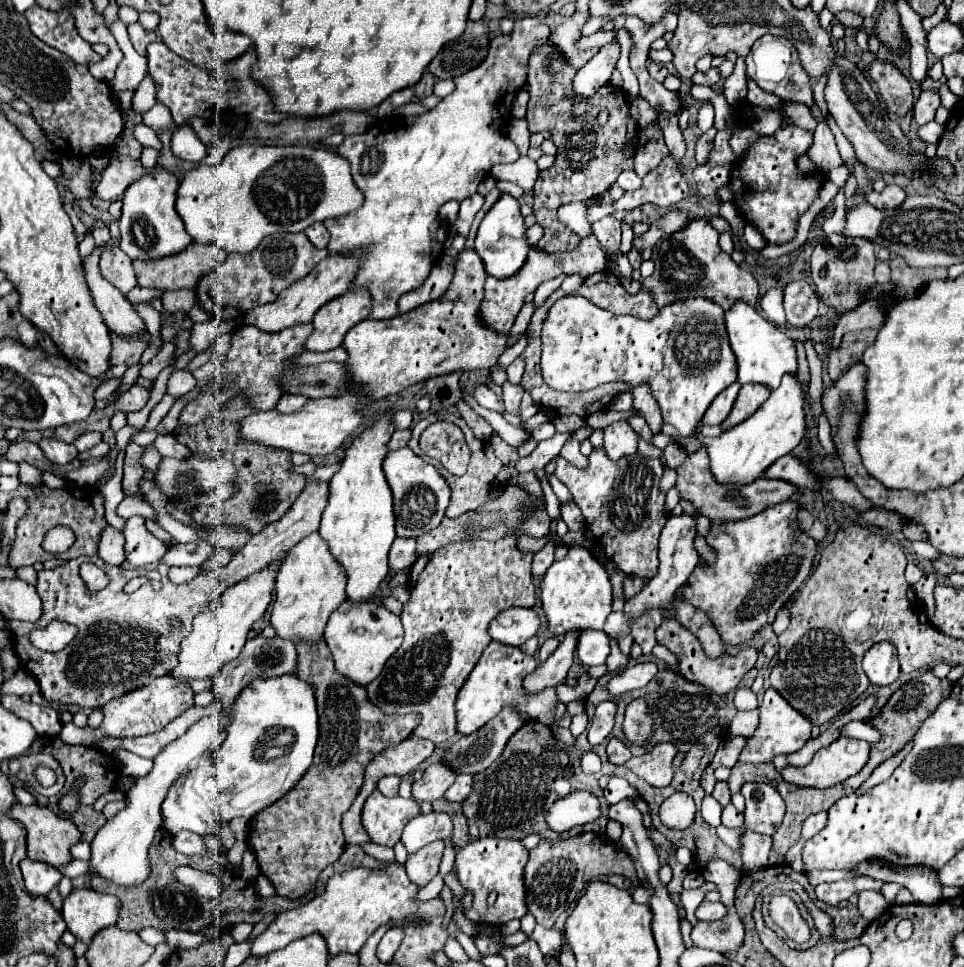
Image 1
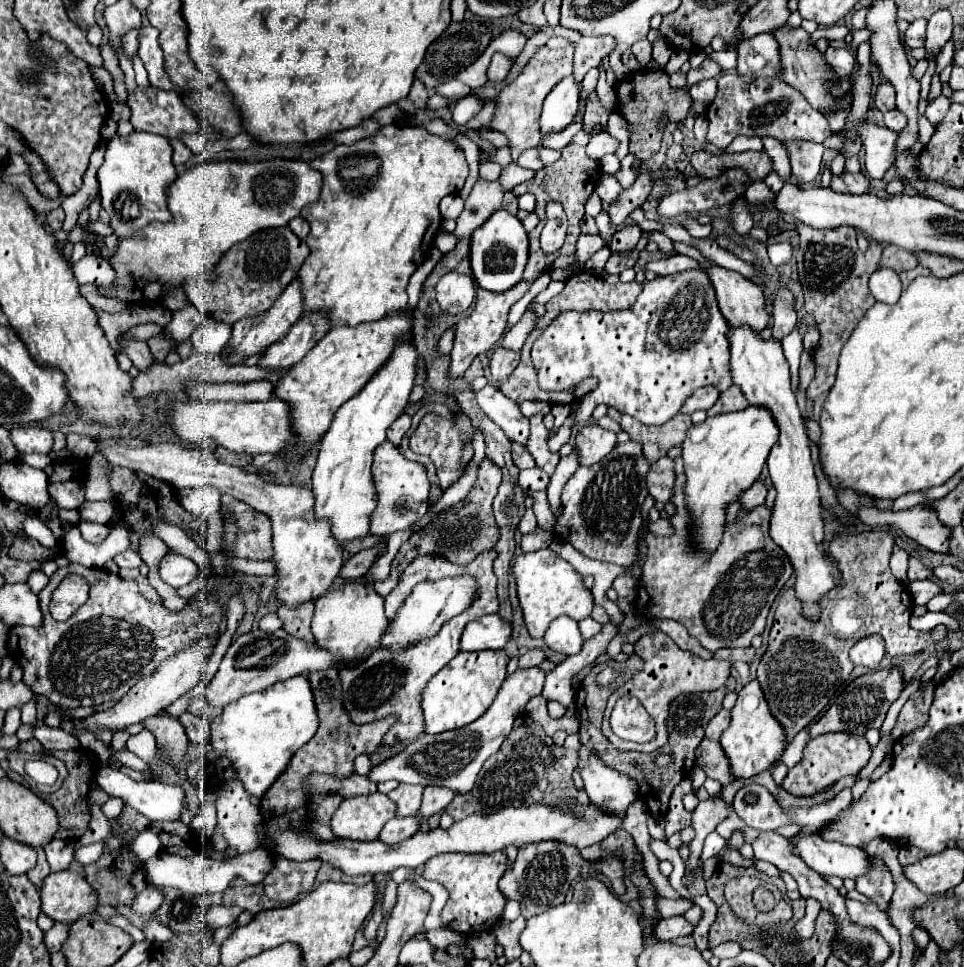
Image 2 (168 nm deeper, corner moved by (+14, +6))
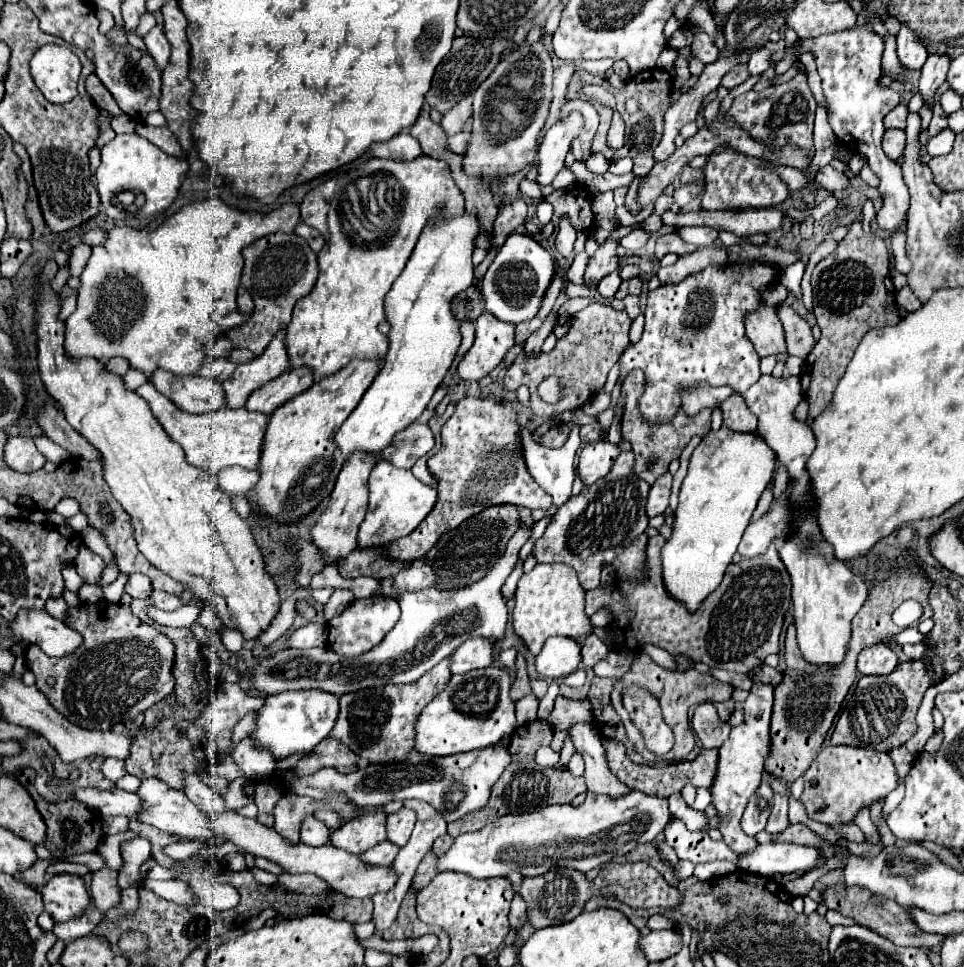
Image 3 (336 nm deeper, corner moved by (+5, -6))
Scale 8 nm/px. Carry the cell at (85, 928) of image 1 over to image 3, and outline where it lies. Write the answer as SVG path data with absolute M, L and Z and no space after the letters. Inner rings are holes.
M56 874L42 888L44 910L54 918L54 922L66 922L80 916L90 904L84 880L76 874Z

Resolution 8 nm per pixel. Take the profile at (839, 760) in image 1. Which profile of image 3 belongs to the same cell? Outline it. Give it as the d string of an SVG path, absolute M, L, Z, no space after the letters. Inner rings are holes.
M824 746L814 764L806 770L804 782L806 788L800 800L804 802L808 816L828 826L852 824L854 816L864 806L872 806L874 802L886 798L900 784L896 766L886 752L856 746Z

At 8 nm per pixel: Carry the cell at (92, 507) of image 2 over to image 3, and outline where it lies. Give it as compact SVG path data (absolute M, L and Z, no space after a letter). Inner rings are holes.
M92 526L84 528L84 530L80 532L80 536L82 536L82 542L84 542L90 550L94 550L98 556L102 556L106 566L110 566L110 562L112 562L112 552L110 552L110 548L106 546L104 536L102 536L98 530L94 530Z

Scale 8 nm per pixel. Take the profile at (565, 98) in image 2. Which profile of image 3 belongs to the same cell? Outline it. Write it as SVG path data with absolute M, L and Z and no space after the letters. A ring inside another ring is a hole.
M572 112L568 116L568 120L564 122L556 122L544 136L540 150L538 150L538 178L536 182L540 186L552 184L552 180L556 178L556 174L562 170L564 166L564 158L570 150L570 142L574 140L574 136L578 136L578 132L582 130L582 116L578 112Z

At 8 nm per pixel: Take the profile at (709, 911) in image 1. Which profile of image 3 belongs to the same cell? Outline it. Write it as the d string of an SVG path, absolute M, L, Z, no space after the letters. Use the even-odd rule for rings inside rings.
M652 914L648 918L648 922L646 922L646 928L650 928L650 930L664 930L664 928L672 928L672 922L670 922L670 918L666 918L662 914Z

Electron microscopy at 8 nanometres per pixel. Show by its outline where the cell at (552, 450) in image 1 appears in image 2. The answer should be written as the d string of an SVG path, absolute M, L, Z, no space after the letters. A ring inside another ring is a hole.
M685 270L673 276L659 276L657 280L645 282L637 302L625 310L561 312L535 340L531 360L537 372L537 382L543 390L569 390L587 376L595 376L599 380L599 386L587 394L581 406L571 414L573 428L587 424L597 404L615 406L617 410L641 420L643 424L661 426L681 410L685 400L697 388L711 384L723 392L733 384L729 374L727 320L719 312L709 278L701 270Z

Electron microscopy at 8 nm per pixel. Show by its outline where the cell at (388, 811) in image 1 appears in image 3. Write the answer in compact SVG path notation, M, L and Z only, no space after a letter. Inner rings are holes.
M372 810L354 816L332 832L330 844L350 854L362 854L368 848L386 840L386 812Z

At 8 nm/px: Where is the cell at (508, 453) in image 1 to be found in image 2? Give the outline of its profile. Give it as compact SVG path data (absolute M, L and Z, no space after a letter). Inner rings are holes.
M485 458L481 468L479 468L479 480L471 488L471 492L467 494L465 504L457 504L455 510L451 510L447 514L441 514L437 520L427 524L421 532L415 532L407 542L403 542L395 560L393 560L393 564L391 564L389 580L375 582L375 592L381 594L381 596L387 596L395 588L395 584L399 580L399 574L409 566L409 560L413 560L419 554L441 554L441 556L447 556L455 564L467 564L477 554L481 554L485 550L491 550L495 538L501 538L499 526L493 518L493 506L491 506L493 498L497 494L497 488L501 484L501 478L503 478L501 468L493 460Z

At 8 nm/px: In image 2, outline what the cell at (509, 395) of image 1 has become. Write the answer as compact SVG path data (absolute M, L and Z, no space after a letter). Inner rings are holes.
M497 346L493 350L493 358L491 358L491 378L499 384L503 380L509 378L509 374L515 370L519 362L519 352L513 350L505 350L501 346Z

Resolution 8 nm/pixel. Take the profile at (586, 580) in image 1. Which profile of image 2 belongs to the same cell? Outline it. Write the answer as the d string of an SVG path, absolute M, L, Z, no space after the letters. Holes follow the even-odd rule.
M537 550L531 554L521 554L515 560L513 574L517 580L517 596L523 610L525 624L529 628L531 638L543 638L549 624L561 616L567 614L571 618L585 620L591 614L593 608L593 594L583 584L583 576L557 552L553 550Z

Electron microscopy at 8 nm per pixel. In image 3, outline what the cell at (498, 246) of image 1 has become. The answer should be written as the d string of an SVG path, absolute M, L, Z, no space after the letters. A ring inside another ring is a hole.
M512 234L492 260L486 276L482 278L482 296L486 310L502 322L520 324L532 320L542 304L542 298L556 274L556 262L552 254L536 240L524 234Z

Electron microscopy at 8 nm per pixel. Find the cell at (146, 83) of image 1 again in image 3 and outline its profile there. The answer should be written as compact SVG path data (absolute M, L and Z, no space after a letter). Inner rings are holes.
M146 12L146 14L142 16L142 20L140 20L136 32L138 32L138 36L144 38L144 36L154 28L154 26L156 26L156 18L154 18L154 14L152 14L152 12Z

